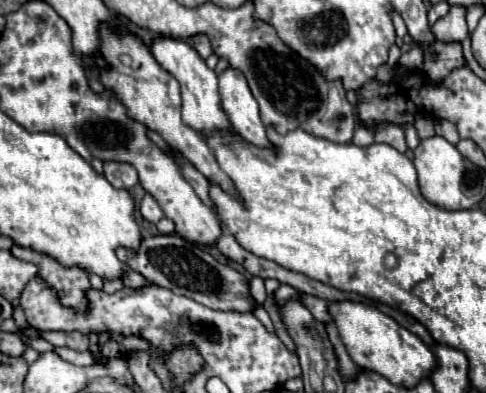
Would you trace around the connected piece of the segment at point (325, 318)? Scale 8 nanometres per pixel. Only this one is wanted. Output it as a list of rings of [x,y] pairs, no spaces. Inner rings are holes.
[[[300,295],[300,299],[308,305],[308,309],[312,311],[316,321],[322,321],[322,323],[332,321],[332,315],[328,311],[328,303],[324,303],[324,299],[316,299],[316,297],[310,297],[310,295]]]

